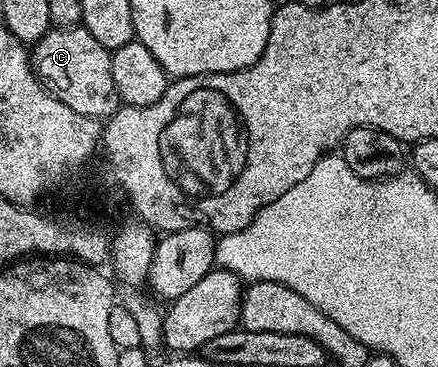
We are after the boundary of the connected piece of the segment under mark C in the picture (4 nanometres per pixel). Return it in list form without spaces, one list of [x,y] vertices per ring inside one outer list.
[[[83,24],[73,25],[71,29],[49,28],[47,35],[41,41],[35,42],[30,57],[34,62],[36,76],[44,88],[62,103],[66,103],[70,111],[78,111],[78,115],[87,117],[107,119],[121,108],[122,102],[114,87],[111,52],[106,47],[102,47],[102,43],[98,43],[98,39],[94,39],[94,35],[90,35],[90,31],[85,29]]]

